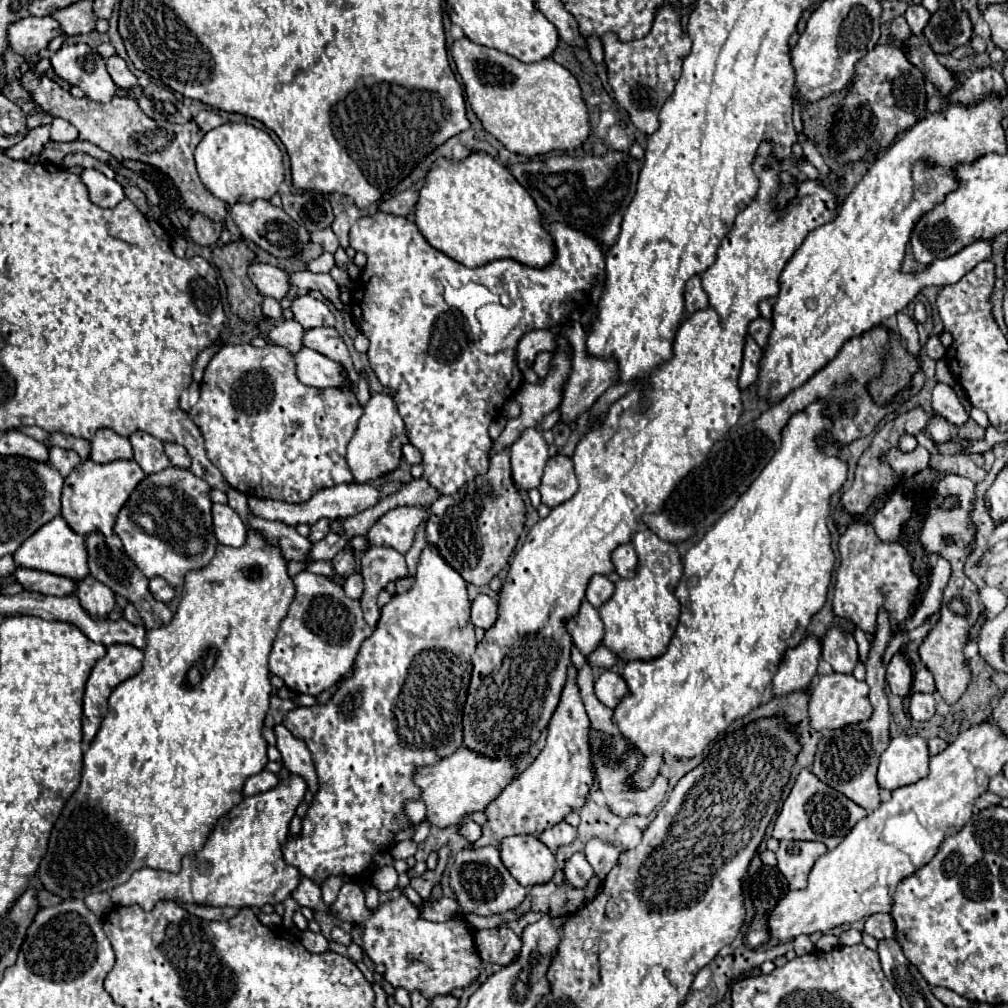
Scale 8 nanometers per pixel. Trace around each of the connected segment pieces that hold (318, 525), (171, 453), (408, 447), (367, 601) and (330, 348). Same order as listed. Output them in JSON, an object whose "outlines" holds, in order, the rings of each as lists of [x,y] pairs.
{"outlines":[[[[320,519],[320,521],[316,521],[316,523],[310,527],[310,535],[308,535],[308,539],[310,539],[312,543],[320,541],[320,539],[328,533],[330,523],[332,523],[332,521],[328,521],[328,519]]],[[[166,443],[164,449],[166,449],[166,455],[168,455],[168,459],[170,459],[172,465],[176,465],[176,467],[190,467],[192,459],[190,459],[188,451],[182,445],[178,445],[178,443]]],[[[411,443],[406,444],[402,448],[403,458],[410,464],[416,465],[422,462],[422,455],[416,447],[414,447]]],[[[372,547],[362,553],[362,577],[364,577],[364,593],[360,597],[364,619],[370,627],[376,627],[380,609],[376,605],[378,593],[386,587],[386,583],[406,577],[408,567],[404,555],[392,547]]],[[[318,327],[318,329],[306,331],[304,347],[314,349],[314,351],[318,351],[318,353],[334,359],[334,361],[338,361],[338,363],[350,373],[352,385],[354,385],[354,387],[358,385],[358,373],[356,373],[356,369],[352,367],[352,359],[350,359],[348,347],[346,347],[346,343],[342,341],[340,333],[338,333],[334,327]]]]}

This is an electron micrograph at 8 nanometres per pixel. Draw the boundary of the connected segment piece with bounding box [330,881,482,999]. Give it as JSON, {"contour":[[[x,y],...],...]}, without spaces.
{"contour":[[[344,883],[340,889],[340,895],[336,899],[336,903],[330,907],[338,919],[348,921],[348,923],[358,923],[364,929],[362,935],[362,949],[366,951],[366,955],[374,961],[374,963],[382,963],[386,965],[386,981],[390,981],[394,987],[404,987],[406,991],[422,991],[426,999],[432,999],[436,995],[450,995],[454,987],[468,987],[482,971],[482,959],[474,947],[474,937],[472,931],[466,927],[464,917],[456,915],[450,921],[444,923],[430,923],[420,919],[420,911],[404,897],[400,895],[394,901],[388,901],[384,905],[378,905],[376,911],[366,909],[364,905],[364,891],[360,885],[356,883]]]}

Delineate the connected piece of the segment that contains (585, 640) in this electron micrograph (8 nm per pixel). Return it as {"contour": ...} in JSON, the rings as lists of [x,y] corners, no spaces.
{"contour":[[[586,599],[582,601],[578,615],[566,621],[566,629],[582,655],[592,653],[604,637],[604,623],[598,615],[598,609],[594,609]]]}

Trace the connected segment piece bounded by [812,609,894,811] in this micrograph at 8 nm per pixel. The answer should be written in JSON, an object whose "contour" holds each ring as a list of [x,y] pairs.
{"contour":[[[880,609],[878,611],[878,629],[872,635],[870,653],[868,653],[868,659],[866,659],[866,683],[870,687],[870,703],[874,707],[874,713],[868,721],[846,725],[842,729],[822,731],[824,737],[818,743],[818,751],[814,755],[814,765],[812,765],[812,773],[820,781],[824,781],[832,789],[844,793],[848,799],[852,799],[854,803],[858,803],[866,811],[874,811],[880,805],[880,795],[878,795],[880,787],[876,783],[876,769],[878,769],[878,761],[880,761],[882,751],[890,743],[890,735],[888,735],[890,711],[888,711],[888,697],[884,693],[886,665],[884,665],[882,657],[884,657],[886,645],[890,643],[892,637],[894,637],[894,633],[890,629],[888,611]]]}

